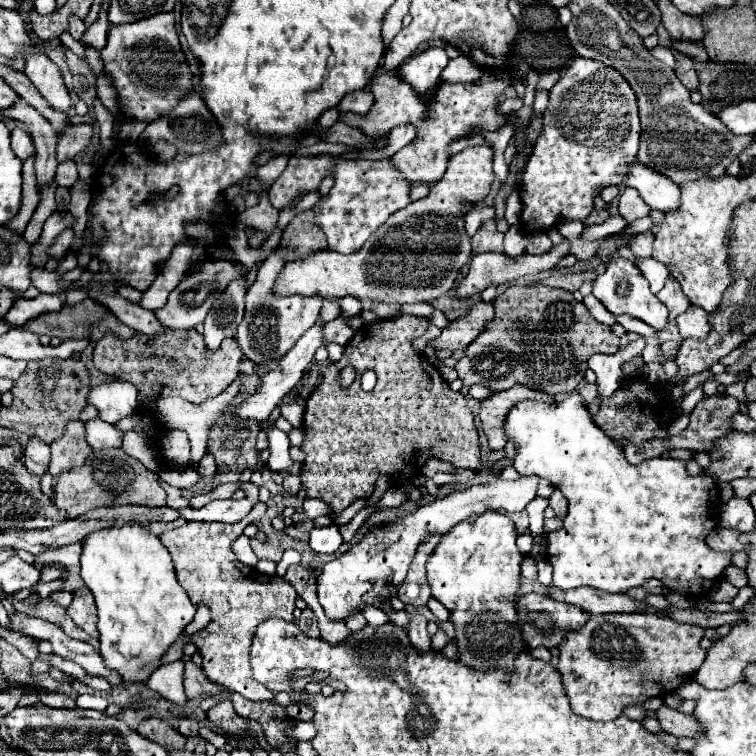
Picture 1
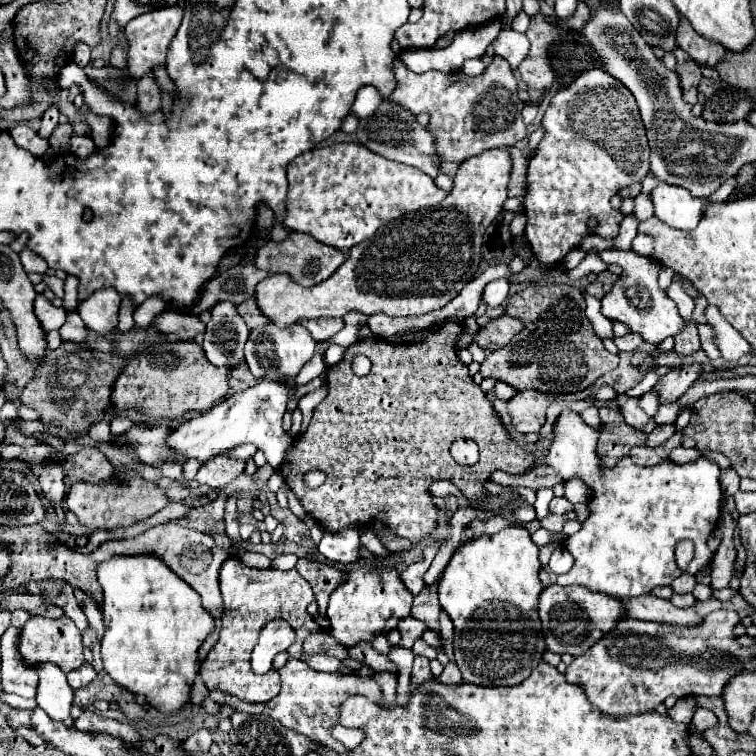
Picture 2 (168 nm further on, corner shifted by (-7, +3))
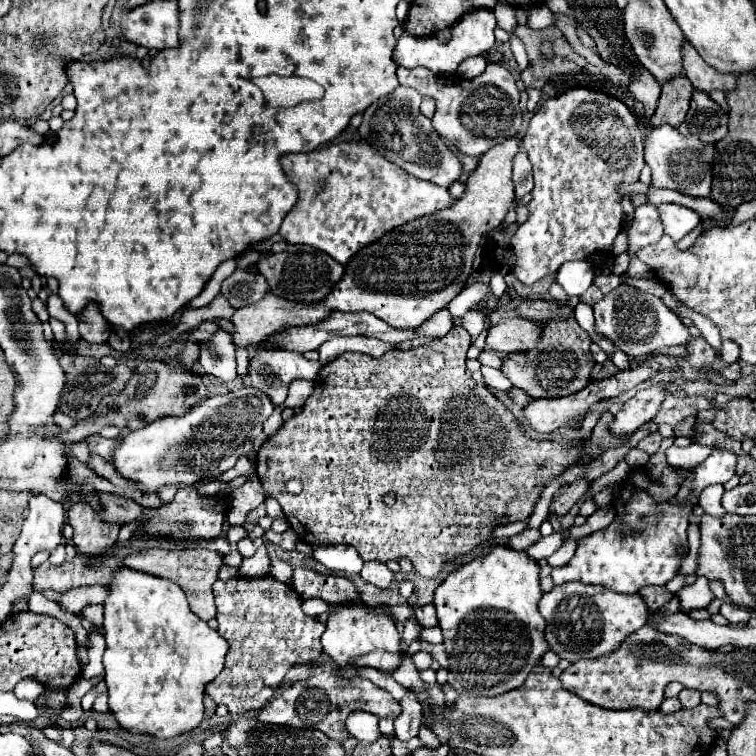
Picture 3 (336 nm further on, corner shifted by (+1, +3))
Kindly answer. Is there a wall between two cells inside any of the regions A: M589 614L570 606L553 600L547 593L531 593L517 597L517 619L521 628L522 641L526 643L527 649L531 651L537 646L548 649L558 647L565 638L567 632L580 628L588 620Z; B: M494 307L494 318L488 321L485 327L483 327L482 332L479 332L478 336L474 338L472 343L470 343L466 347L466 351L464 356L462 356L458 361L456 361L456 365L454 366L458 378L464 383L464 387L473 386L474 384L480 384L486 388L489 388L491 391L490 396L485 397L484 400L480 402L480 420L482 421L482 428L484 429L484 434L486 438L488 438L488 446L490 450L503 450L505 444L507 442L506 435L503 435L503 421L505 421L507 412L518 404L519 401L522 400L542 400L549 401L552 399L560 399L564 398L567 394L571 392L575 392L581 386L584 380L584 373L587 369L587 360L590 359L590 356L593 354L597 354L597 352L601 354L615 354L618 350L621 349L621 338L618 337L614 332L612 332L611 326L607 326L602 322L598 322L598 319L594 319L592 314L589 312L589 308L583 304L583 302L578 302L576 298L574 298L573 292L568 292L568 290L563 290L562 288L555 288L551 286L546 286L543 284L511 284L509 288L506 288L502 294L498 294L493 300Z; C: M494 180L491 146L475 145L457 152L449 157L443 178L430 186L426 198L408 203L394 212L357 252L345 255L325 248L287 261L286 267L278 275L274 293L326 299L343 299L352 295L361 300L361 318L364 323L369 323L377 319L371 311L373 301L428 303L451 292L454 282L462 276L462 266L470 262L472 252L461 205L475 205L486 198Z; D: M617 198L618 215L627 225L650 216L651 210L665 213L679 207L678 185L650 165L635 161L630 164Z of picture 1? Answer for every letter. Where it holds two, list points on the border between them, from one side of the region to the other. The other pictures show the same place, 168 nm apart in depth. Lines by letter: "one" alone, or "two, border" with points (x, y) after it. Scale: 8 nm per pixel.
A: one
B: two, border (491, 391), (505, 389), (515, 383), (520, 383), (531, 389), (545, 392), (552, 398)
C: one
D: two, border (623, 187), (632, 187), (651, 209)

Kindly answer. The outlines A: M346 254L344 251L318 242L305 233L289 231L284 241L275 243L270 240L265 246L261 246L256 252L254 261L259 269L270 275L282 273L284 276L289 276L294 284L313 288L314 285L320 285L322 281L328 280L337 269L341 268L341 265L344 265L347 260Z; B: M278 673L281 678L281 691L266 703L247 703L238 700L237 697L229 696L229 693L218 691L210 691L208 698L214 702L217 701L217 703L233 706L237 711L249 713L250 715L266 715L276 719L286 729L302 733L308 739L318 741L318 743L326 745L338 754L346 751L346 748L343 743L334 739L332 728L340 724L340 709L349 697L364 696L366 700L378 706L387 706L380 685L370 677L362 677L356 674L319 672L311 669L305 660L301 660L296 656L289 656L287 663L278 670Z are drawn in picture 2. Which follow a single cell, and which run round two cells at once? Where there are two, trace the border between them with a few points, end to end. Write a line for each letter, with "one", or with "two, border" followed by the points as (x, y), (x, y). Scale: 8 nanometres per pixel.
A: one
B: one

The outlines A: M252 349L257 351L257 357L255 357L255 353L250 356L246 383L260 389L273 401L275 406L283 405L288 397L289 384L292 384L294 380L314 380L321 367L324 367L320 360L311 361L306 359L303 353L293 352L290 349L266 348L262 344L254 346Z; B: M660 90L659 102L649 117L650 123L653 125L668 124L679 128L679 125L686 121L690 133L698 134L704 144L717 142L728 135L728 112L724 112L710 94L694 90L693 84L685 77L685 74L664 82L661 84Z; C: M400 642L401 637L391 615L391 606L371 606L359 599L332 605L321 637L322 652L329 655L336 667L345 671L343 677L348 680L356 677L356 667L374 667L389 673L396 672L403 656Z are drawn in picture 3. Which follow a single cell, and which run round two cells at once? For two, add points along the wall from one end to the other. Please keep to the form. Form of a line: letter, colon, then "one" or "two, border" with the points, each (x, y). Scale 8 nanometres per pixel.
A: one
B: two, border (694, 90), (690, 96), (685, 120)
C: one

